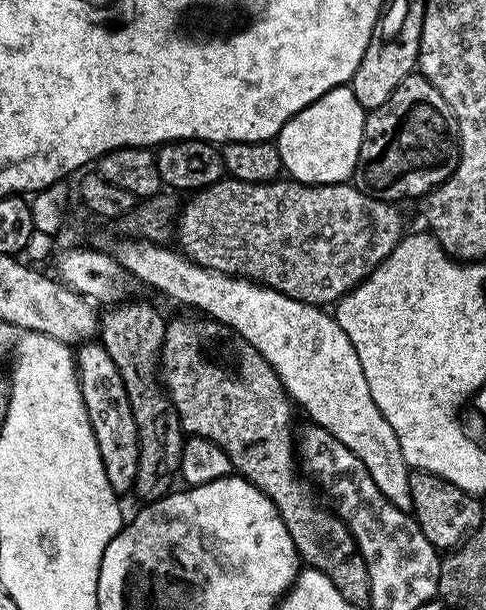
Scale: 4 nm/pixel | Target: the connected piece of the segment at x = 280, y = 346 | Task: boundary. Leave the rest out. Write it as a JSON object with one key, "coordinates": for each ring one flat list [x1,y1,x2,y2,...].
{"coordinates":[[121,238,120,244,114,249,114,256,135,279,141,279,156,291,161,291,178,303,193,307,193,312,203,313,209,319,224,323,232,331,237,331,242,338,250,341,266,361,278,373,289,399,297,408,308,414,311,422,318,424,326,433,338,437,362,465,366,465,366,473,374,477,374,485,382,489,382,497,390,501,398,509,411,512,410,470,406,457,402,457,402,445,398,445,398,437,394,429,390,429,390,421,382,417,378,405,374,405,374,397,370,397,370,385,366,385,366,373,362,373,362,361,358,361,358,353,354,353,354,345,350,345,350,337,327,310,319,306,303,303,297,299,286,297,269,287,261,287,258,283,234,275,224,275,220,271,212,271,208,267,190,261,179,250,168,245,146,243,135,239]]}

